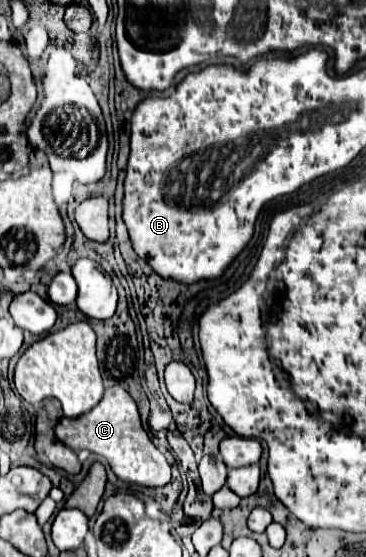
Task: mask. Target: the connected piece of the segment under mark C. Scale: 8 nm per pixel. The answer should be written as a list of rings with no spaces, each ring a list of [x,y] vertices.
[[[121,386],[107,388],[101,402],[83,416],[79,418],[63,416],[55,426],[55,436],[75,452],[91,450],[103,456],[109,462],[115,476],[121,478],[123,482],[141,486],[165,486],[171,480],[171,466],[149,440],[149,434],[141,424],[135,400]]]

